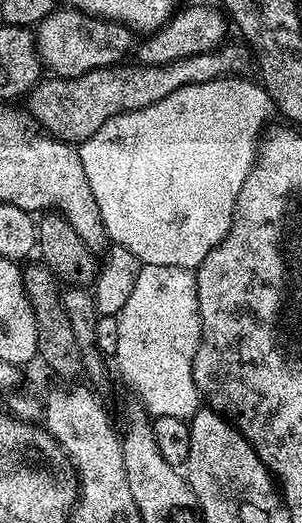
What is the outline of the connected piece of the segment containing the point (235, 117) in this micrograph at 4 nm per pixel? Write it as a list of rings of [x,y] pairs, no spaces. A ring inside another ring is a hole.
[[[226,76],[207,80],[203,84],[187,84],[183,88],[179,88],[177,92],[171,92],[169,96],[147,108],[139,108],[126,114],[115,115],[111,120],[107,120],[107,124],[103,124],[103,128],[99,128],[99,132],[95,132],[95,136],[80,143],[83,172],[87,172],[87,184],[91,184],[91,192],[95,192],[95,204],[99,204],[99,212],[105,225],[108,241],[127,248],[141,264],[174,265],[175,268],[183,268],[193,272],[200,266],[202,260],[227,236],[227,232],[231,228],[237,197],[257,157],[259,139],[266,129],[265,121],[275,114],[273,101],[265,91],[264,86],[256,81],[253,81],[254,83],[240,82],[239,79],[240,77],[237,76]]]

